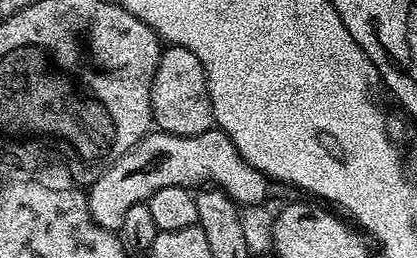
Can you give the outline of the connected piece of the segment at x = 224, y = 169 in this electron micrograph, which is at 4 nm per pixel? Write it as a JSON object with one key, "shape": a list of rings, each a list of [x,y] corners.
{"shape":[[[215,126],[196,136],[178,136],[152,130],[92,180],[95,181],[91,184],[91,192],[86,193],[89,214],[97,226],[114,233],[118,233],[121,222],[125,222],[125,210],[129,210],[129,206],[147,201],[165,186],[192,190],[200,186],[214,186],[240,206],[261,203],[273,188],[267,175],[249,166],[237,146],[233,146],[229,137]]]}

